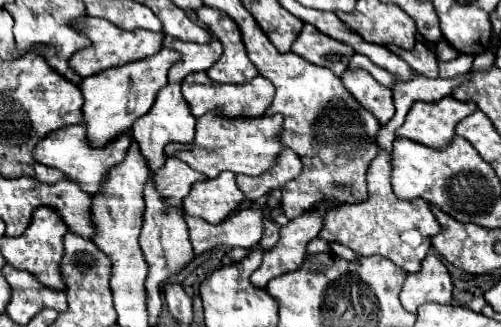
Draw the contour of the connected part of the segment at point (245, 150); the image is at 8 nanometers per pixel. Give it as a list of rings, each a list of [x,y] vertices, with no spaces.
[[[210,111],[197,120],[194,143],[172,143],[166,147],[166,157],[178,157],[188,163],[192,169],[204,173],[208,179],[218,177],[222,171],[260,175],[274,165],[276,155],[282,145],[278,135],[282,129],[280,115],[262,115],[262,117],[224,117],[222,113]]]

